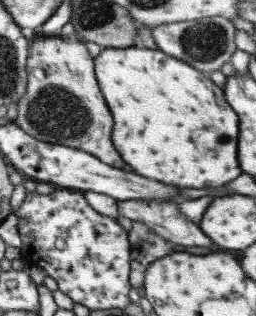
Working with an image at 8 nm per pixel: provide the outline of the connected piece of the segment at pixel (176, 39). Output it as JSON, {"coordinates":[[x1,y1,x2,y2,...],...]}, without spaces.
{"coordinates":[[206,16,196,20,192,19,156,26,152,30,152,38,158,50,183,60,208,75,213,70,220,71,220,67,225,62,230,61,233,52,237,50,235,31,235,26,230,20,221,16]]}

